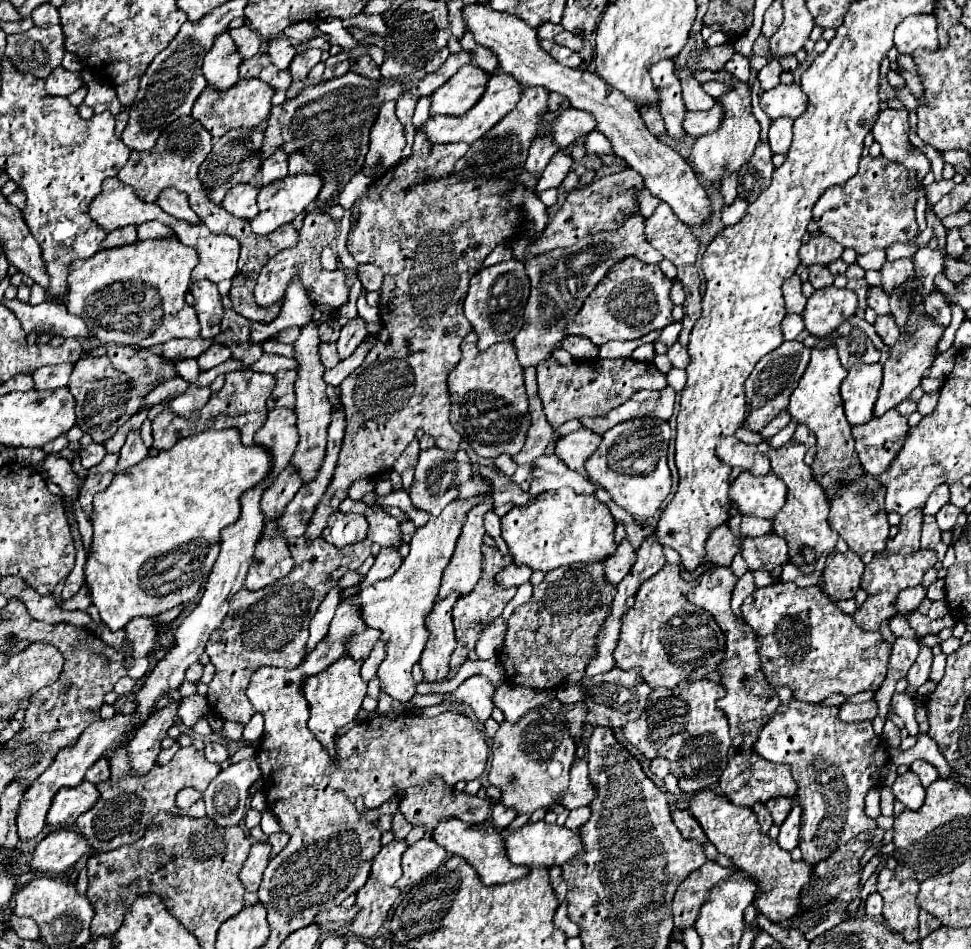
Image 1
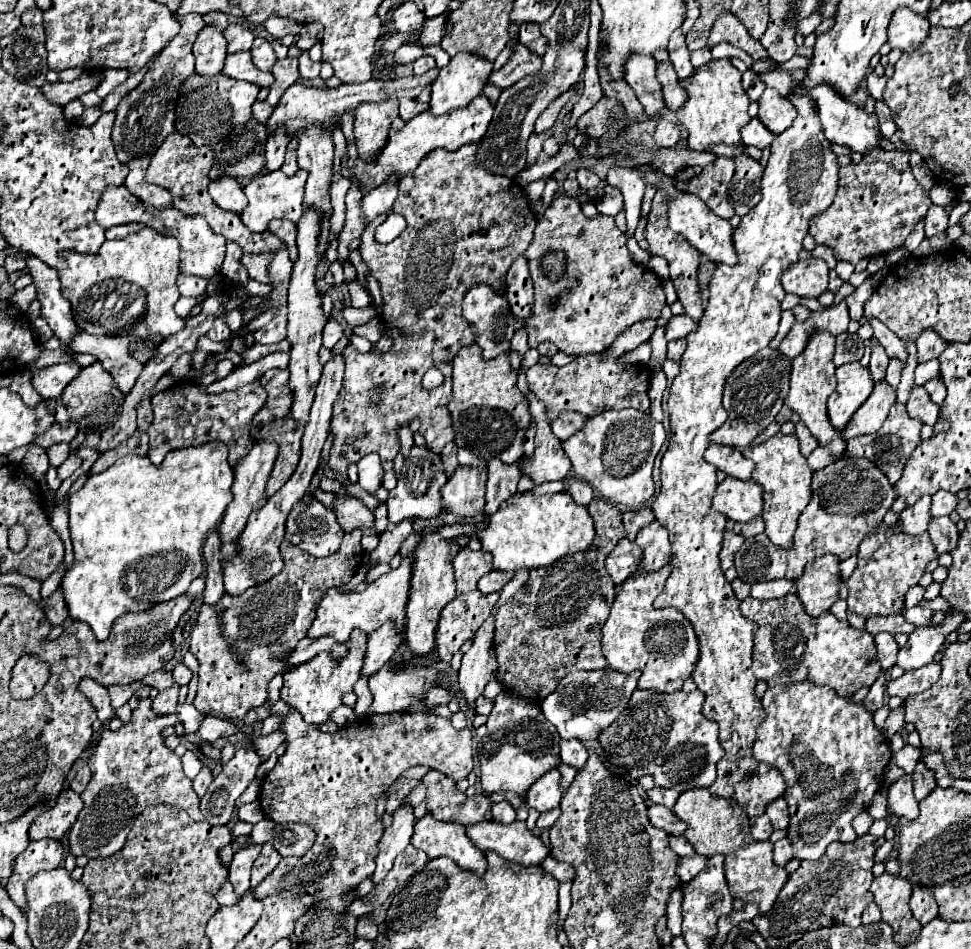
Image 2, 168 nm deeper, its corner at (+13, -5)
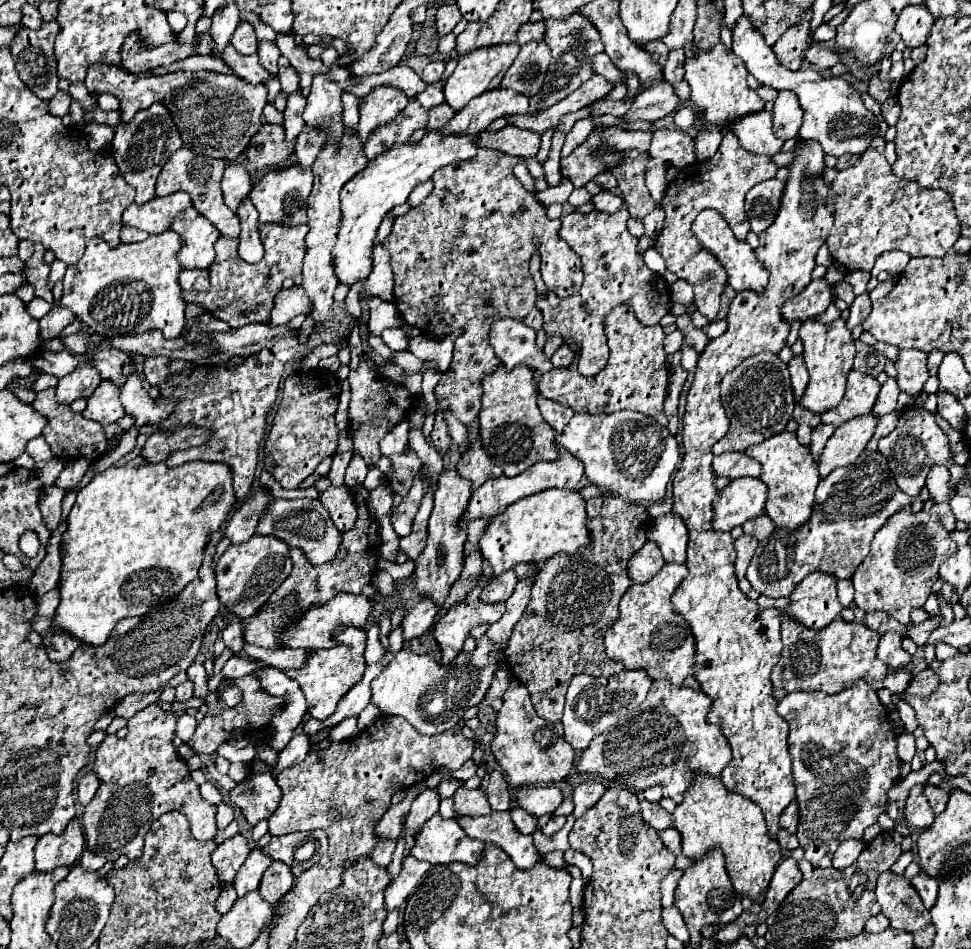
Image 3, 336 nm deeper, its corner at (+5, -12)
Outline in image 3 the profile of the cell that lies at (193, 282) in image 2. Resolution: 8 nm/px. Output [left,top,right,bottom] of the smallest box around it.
[179,269,209,291]

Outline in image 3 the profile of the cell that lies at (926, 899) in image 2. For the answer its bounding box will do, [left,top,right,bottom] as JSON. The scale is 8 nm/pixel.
[911,873,937,909]

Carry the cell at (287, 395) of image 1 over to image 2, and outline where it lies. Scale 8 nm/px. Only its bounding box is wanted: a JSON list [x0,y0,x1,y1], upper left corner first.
[251,370,303,498]

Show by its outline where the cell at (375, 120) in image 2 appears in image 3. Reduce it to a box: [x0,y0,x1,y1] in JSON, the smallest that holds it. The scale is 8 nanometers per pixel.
[357,85,409,141]

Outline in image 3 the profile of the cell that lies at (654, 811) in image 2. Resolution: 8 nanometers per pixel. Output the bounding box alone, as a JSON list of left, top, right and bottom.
[639,799,673,831]

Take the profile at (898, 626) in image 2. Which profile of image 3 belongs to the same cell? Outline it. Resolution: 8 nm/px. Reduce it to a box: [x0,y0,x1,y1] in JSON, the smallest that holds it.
[865,611,905,635]

